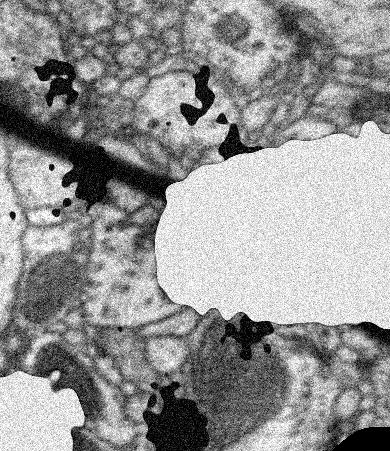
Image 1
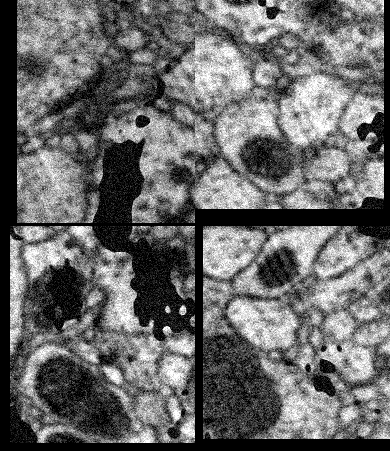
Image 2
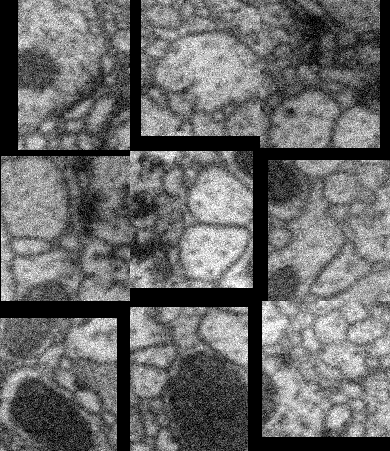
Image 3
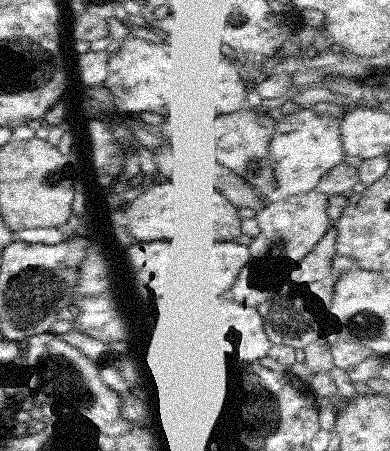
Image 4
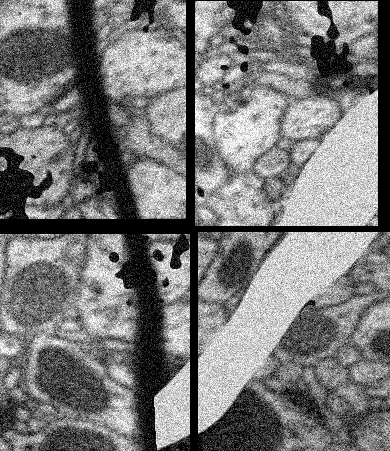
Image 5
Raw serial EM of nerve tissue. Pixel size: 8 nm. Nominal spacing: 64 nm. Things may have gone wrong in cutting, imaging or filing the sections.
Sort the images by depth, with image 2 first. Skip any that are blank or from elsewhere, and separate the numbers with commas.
2, 3, 1, 5, 4

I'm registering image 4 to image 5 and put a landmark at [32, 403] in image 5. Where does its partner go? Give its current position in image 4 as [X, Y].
[28, 406]

